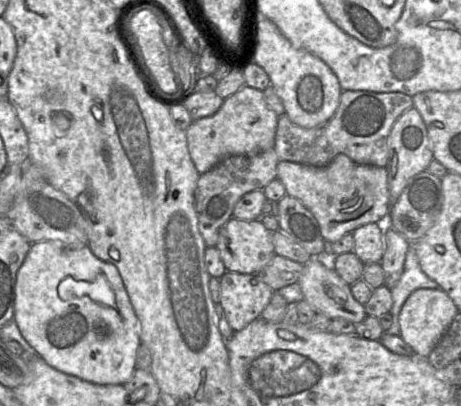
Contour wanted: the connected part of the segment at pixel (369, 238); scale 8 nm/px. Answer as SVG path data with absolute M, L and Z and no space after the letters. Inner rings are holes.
M368 223L353 231L353 252L364 263L381 263L384 254L384 227L382 223Z

